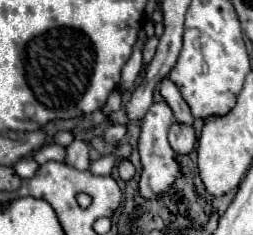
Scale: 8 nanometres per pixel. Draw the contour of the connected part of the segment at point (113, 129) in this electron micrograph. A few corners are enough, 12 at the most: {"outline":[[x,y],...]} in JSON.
{"outline":[[109,125],[103,141],[117,145],[127,133],[125,125]]}

